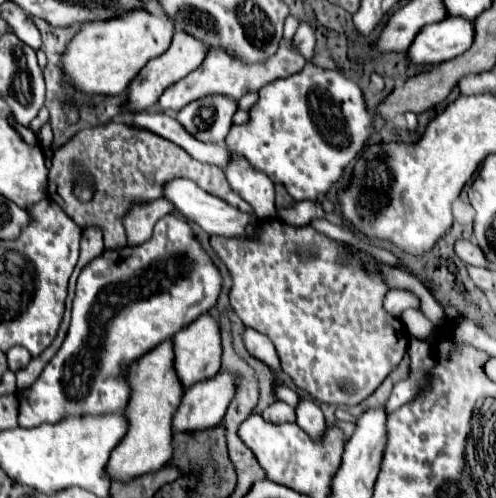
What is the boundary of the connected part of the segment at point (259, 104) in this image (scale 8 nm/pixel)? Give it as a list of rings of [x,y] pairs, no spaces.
[[[308,62],[300,72],[282,80],[274,80],[258,92],[258,100],[250,108],[248,122],[230,128],[226,136],[226,146],[232,152],[244,156],[258,172],[264,172],[274,184],[284,184],[294,200],[316,200],[320,194],[326,194],[330,190],[330,186],[340,178],[342,168],[362,150],[364,142],[370,136],[370,126],[372,112],[366,108],[358,84],[344,78],[336,70],[320,68]]]

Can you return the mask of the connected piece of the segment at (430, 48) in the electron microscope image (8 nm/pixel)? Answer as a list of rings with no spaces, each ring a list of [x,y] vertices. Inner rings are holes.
[[[448,16],[418,32],[406,52],[406,60],[414,66],[436,66],[464,54],[472,42],[474,24],[460,16]]]

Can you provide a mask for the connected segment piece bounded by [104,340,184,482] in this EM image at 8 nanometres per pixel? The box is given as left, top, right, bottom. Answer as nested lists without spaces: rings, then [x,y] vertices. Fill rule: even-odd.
[[[172,340],[160,342],[154,350],[146,352],[138,360],[128,366],[128,386],[130,398],[124,408],[128,420],[128,432],[112,450],[110,460],[106,464],[106,476],[116,482],[130,482],[138,476],[158,472],[172,456],[172,430],[170,420],[174,410],[180,404],[180,396],[184,392],[182,384],[176,380],[174,364],[172,364]]]

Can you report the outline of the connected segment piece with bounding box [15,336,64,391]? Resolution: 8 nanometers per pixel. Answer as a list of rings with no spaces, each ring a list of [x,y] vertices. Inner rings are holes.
[[[58,336],[40,356],[36,356],[36,358],[32,358],[30,360],[28,366],[26,368],[18,370],[16,375],[17,380],[17,388],[18,390],[24,390],[26,388],[30,388],[32,384],[37,380],[40,376],[44,367],[50,362],[50,358],[58,352],[58,348],[60,348],[60,344],[62,344],[62,340],[64,340],[64,336]]]

